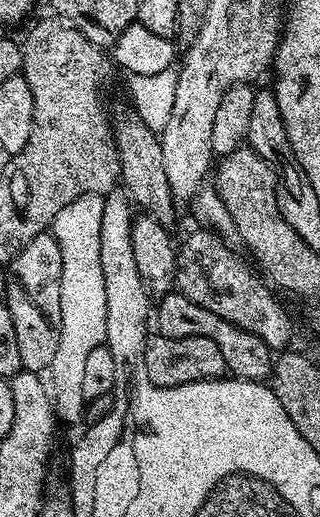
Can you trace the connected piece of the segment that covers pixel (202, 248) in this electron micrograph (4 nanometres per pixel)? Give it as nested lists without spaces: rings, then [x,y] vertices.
[[[196,230],[179,243],[176,290],[195,305],[211,309],[215,317],[223,317],[223,321],[231,321],[231,325],[239,325],[239,329],[255,333],[255,337],[259,337],[259,341],[268,347],[288,348],[293,339],[293,319],[281,304],[282,296],[260,274],[257,276],[253,272],[254,264],[244,254],[236,255],[216,231]]]

